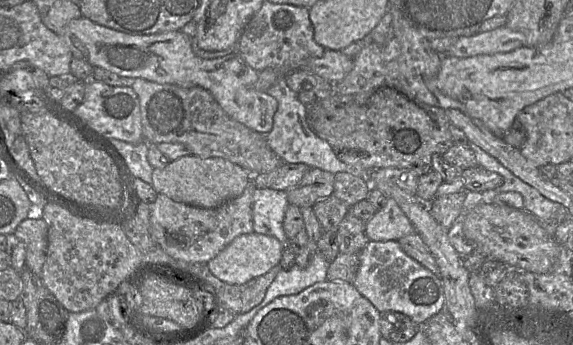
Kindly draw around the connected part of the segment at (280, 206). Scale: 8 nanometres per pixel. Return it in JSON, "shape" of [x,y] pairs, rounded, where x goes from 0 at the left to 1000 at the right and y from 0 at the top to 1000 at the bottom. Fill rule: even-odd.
{"shape":[[[447,545],[440,591],[443,672],[476,684],[503,713],[506,696],[496,672],[494,635],[504,594],[499,554]]]}

